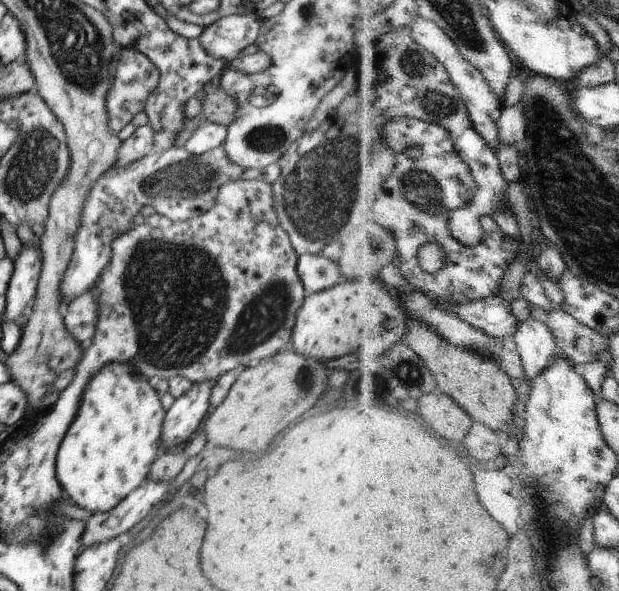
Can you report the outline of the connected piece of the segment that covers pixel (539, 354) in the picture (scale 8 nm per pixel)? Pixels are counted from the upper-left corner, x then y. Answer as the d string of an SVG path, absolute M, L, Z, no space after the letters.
M537 319L526 321L514 336L514 342L523 357L527 384L536 381L555 356L562 354L554 330L547 322Z

